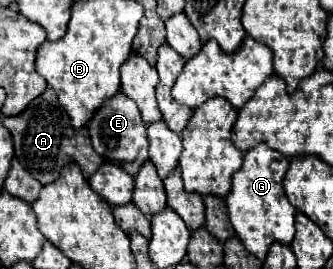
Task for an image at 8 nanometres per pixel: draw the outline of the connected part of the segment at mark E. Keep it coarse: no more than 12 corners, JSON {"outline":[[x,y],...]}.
{"outline":[[122,90],[88,124],[96,152],[136,176],[146,124]]}

